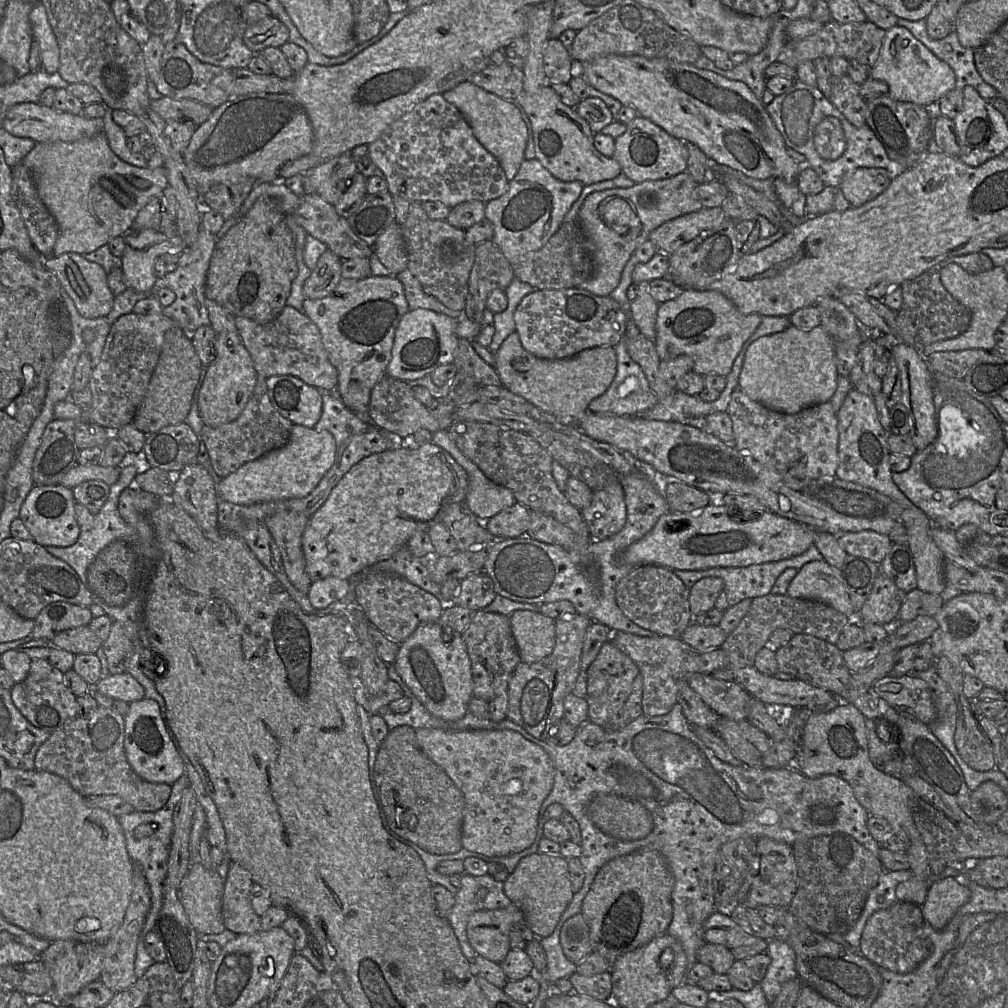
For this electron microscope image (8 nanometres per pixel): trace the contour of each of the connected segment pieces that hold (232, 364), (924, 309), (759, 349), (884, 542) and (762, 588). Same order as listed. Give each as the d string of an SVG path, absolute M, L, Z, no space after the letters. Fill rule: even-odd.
M217 333L214 348L215 356L206 366L198 395L200 417L208 426L219 426L237 419L250 399L258 377L251 356L238 333Z
M974 252L944 259L921 275L903 281L899 288L902 291L902 306L896 312L896 337L898 341L921 350L936 341L954 338L965 332L971 321L970 310L956 300L943 286L941 271L950 264L957 264L965 271L977 274L994 267L994 263L982 252Z
M791 324L784 331L762 336L748 346L739 375L739 388L750 399L770 410L796 414L808 407L830 401L836 391L837 377L835 346L830 335L820 325L804 331Z
M871 530L833 535L837 535L839 545L847 554L868 559L878 565L893 545L888 535Z
M812 544L805 552L797 556L768 562L755 564L746 567L715 567L706 570L672 570L684 584L691 588L698 580L704 577L717 577L723 580L723 592L727 596L729 606L734 606L744 599L762 597L770 594L771 589L777 578L788 568L800 569L804 564L812 561L823 560L822 554L818 548Z

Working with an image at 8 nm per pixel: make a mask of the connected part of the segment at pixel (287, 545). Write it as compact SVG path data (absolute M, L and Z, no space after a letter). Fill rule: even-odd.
M292 510L278 512L265 519L265 524L280 550L289 580L306 595L312 581L306 572L302 544L309 520L309 516Z

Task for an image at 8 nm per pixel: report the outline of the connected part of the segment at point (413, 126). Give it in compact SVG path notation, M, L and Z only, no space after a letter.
M433 94L416 105L410 112L392 123L377 140L368 145L369 155L375 165L383 172L383 177L388 183L388 192L392 195L405 197L411 202L439 201L452 208L468 201L481 201L487 203L507 193L509 180L497 159L487 151L475 138L472 129L461 112L451 103L445 100L441 94Z

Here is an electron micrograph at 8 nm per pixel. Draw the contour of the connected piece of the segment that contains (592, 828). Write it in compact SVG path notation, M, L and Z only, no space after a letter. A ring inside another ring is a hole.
M677 703L665 715L645 716L642 714L641 716L639 716L638 718L636 718L635 720L630 722L628 725L626 725L624 728L622 728L620 730L616 730L616 731L607 731L595 723L586 721L586 722L582 723L577 728L577 731L576 731L576 734L575 734L575 737L573 738L573 740L570 743L568 743L567 745L563 745L563 746L559 746L554 743L551 743L549 740L537 739L537 738L533 737L532 735L530 735L524 728L522 728L521 726L519 726L518 724L512 722L511 720L509 720L507 718L505 718L502 721L495 722L495 721L491 720L490 718L477 717L470 711L468 711L465 714L465 716L462 717L461 719L455 720L455 721L452 721L452 723L449 723L448 729L442 729L442 730L446 730L446 731L475 731L475 730L500 730L500 729L513 730L513 731L521 734L524 738L531 741L532 743L542 747L547 752L547 754L551 758L551 761L552 761L553 767L554 767L554 783L553 783L551 792L546 797L545 801L543 802L543 804L541 806L540 815L544 815L545 811L551 804L553 804L553 803L561 804L564 807L564 809L567 812L569 812L572 815L572 817L578 822L580 830L581 830L581 835L582 835L582 840L581 840L581 844L580 844L581 855L579 857L579 860L581 862L581 865L582 865L582 868L583 868L583 871L585 874L583 886L578 892L573 894L573 898L572 898L570 904L568 905L568 907L563 912L554 932L547 937L539 938L539 942L542 945L542 947L546 953L546 958L547 958L547 967L545 970L545 976L551 985L554 984L558 979L568 978L570 975L577 972L577 964L575 964L574 962L569 960L565 956L565 954L562 950L562 947L560 944L561 927L563 926L564 922L567 919L569 919L570 917L572 917L575 914L581 913L581 906L582 906L583 899L586 896L587 892L589 891L591 884L592 884L597 872L603 865L605 865L607 862L609 862L610 860L612 860L616 857L628 855L628 854L631 854L638 850L655 850L655 851L658 851L666 860L666 863L667 863L667 865L671 871L671 874L674 878L674 885L673 885L673 890L672 890L672 895L671 895L673 917L672 917L671 923L669 925L669 928L667 930L667 933L669 935L673 936L674 938L676 938L681 943L681 945L686 953L687 974L688 974L688 971L693 966L693 964L695 962L697 962L698 950L703 945L706 944L706 942L703 938L704 923L707 920L707 918L713 912L716 911L716 905L715 905L715 899L714 899L714 895L715 895L714 873L715 873L715 869L716 869L716 863L719 861L719 850L725 843L736 840L743 836L750 836L755 839L759 838L759 837L770 838L772 840L783 842L783 843L786 843L786 844L792 846L797 841L815 838L818 836L826 836L826 835L832 835L832 834L836 834L836 833L843 833L843 834L847 834L847 835L851 836L852 838L854 838L858 843L860 843L863 847L865 847L869 852L871 852L873 855L875 855L877 858L879 858L879 853L881 850L880 843L876 842L872 838L872 836L868 830L868 827L867 827L867 819L868 819L869 814L866 811L866 809L858 802L851 786L845 780L841 779L840 777L838 777L836 775L824 775L819 778L808 778L808 777L804 776L803 774L801 774L799 771L792 770L789 768L753 769L751 767L747 767L742 764L734 766L734 765L724 763L721 760L719 760L714 755L714 753L710 749L708 749L701 742L701 740L699 740L696 737L696 735L693 732L693 727L685 719L683 713L682 713L681 707ZM617 765L624 766L625 771L638 773L638 774L644 776L657 789L657 794L655 795L655 797L640 800L641 804L651 813L652 819L653 819L653 830L647 837L645 837L643 839L626 841L626 840L620 840L620 839L611 837L611 836L605 834L604 832L602 832L598 827L596 827L587 815L588 803L591 801L591 799L594 796L596 796L598 794L616 794L618 796L624 797L623 795L618 793L620 782L619 782L618 772L615 769L615 767Z

